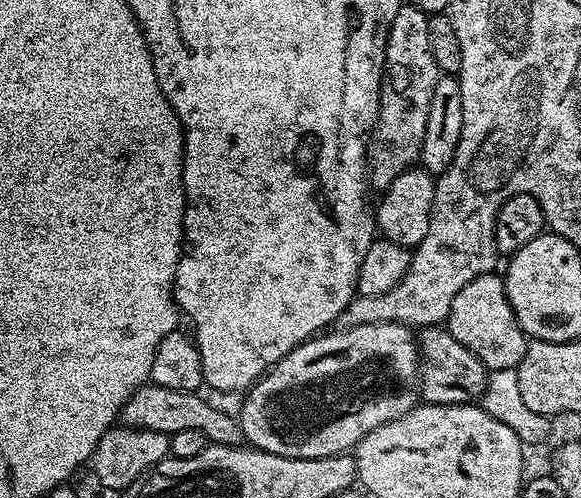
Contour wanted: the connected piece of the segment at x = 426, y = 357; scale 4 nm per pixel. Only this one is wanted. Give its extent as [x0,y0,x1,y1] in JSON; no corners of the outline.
[419,326,489,405]

